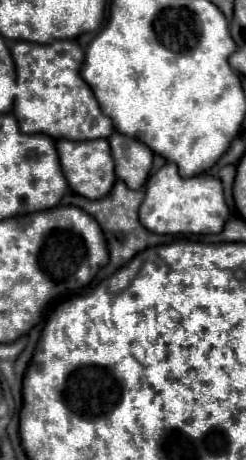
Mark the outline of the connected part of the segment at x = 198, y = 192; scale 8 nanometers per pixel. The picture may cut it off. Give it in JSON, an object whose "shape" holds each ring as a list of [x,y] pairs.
{"shape":[[[165,163],[157,173],[153,173],[147,181],[145,199],[139,209],[141,223],[159,235],[175,235],[175,233],[221,233],[223,225],[229,217],[229,207],[223,197],[223,185],[219,179],[209,175],[197,177],[181,177],[177,173],[177,165]]]}

